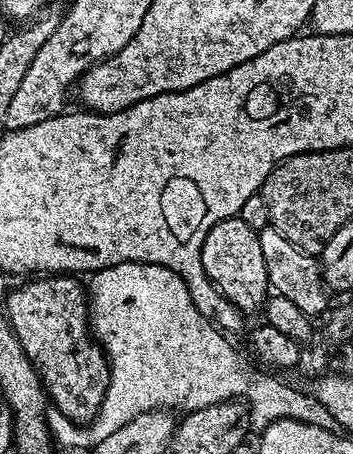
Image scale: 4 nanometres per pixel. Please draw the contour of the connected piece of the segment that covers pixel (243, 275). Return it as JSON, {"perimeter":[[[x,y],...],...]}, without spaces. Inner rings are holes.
{"perimeter":[[[232,216],[228,220],[218,222],[206,234],[206,242],[202,242],[202,266],[206,274],[214,282],[214,286],[224,295],[227,300],[234,302],[234,306],[245,314],[263,309],[264,301],[270,295],[270,285],[266,274],[266,261],[262,258],[262,246],[260,245],[260,234],[255,232],[246,222],[242,222],[239,216]]]}

